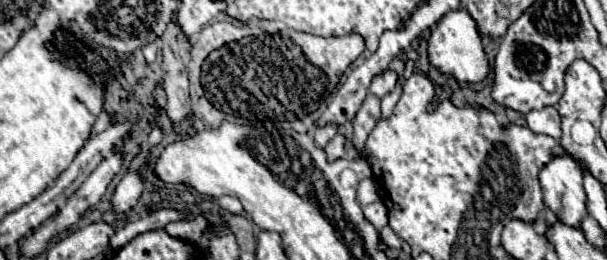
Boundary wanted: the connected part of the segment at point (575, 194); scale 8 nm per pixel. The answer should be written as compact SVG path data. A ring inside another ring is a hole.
M569 155L553 157L539 173L539 181L543 189L543 201L545 201L545 225L551 227L555 225L555 221L559 221L579 229L583 217L587 215L587 205L585 205L587 195L583 193L583 173L579 165Z

